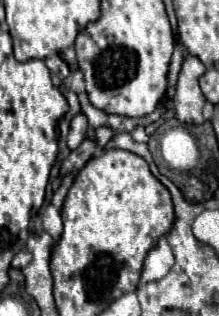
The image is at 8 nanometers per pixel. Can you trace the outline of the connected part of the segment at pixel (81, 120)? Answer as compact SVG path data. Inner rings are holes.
M80 112L72 118L70 122L70 134L68 134L68 148L78 148L80 142L86 138L86 128L88 128L88 120L86 116Z

